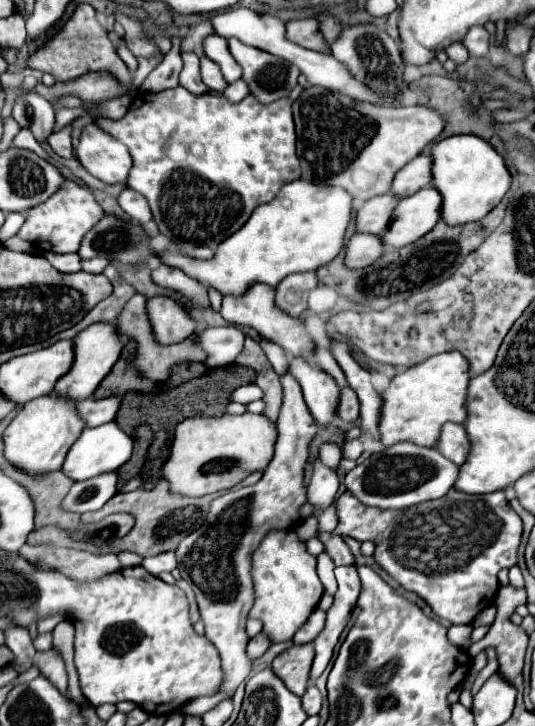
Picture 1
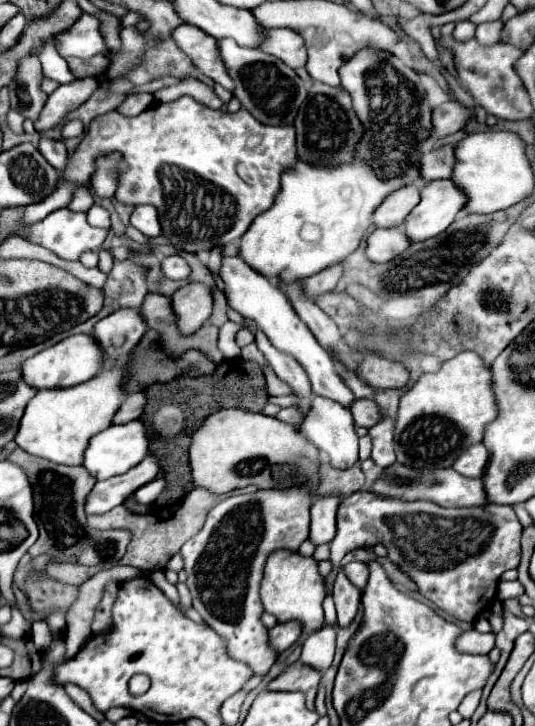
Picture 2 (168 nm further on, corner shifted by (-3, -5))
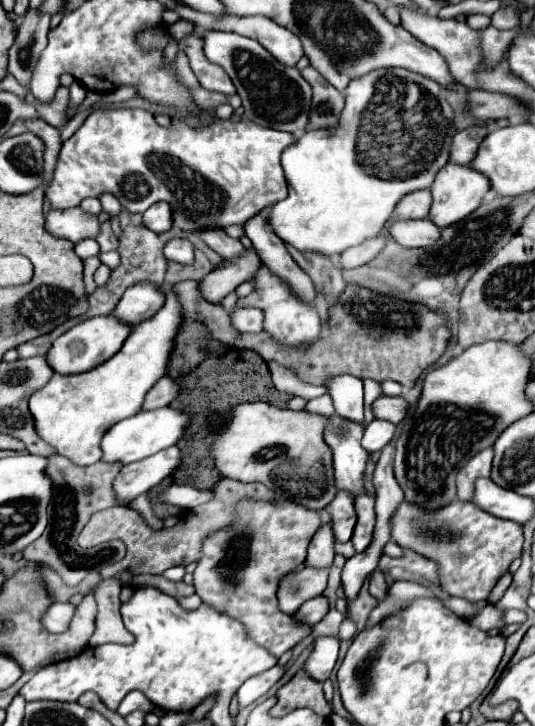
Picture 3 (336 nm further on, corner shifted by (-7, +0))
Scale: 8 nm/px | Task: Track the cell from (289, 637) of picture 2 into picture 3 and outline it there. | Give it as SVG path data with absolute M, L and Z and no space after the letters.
M320 594L320 596L304 602L294 616L296 616L300 622L306 622L308 626L314 626L314 624L318 624L318 622L328 614L328 608L330 608L328 598L326 598L324 594Z

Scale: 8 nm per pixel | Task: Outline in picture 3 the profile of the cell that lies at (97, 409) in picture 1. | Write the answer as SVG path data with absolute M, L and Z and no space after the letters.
M164 376L160 378L154 388L146 394L146 400L144 400L144 410L154 410L154 408L162 408L166 404L170 404L176 396L180 394L180 386L176 384L174 378L170 376Z

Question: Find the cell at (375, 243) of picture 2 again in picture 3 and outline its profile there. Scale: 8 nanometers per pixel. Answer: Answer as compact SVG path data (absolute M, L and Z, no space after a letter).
M398 220L390 226L390 236L408 248L428 248L434 246L440 238L442 228L432 220Z

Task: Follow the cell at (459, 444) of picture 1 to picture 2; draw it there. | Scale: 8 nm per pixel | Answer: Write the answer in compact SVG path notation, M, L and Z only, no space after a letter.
M474 443L454 461L452 467L466 477L482 477L486 463L488 463L486 447L482 443Z

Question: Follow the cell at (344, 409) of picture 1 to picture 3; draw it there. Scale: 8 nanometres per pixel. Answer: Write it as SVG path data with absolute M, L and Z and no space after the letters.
M380 396L372 406L376 418L388 420L392 424L400 424L408 416L408 408L410 404L404 398L392 398L392 396Z

